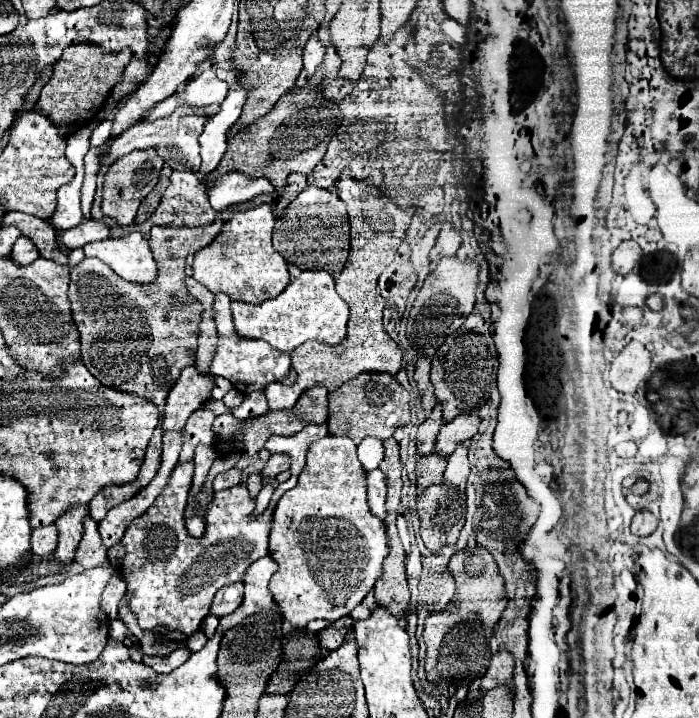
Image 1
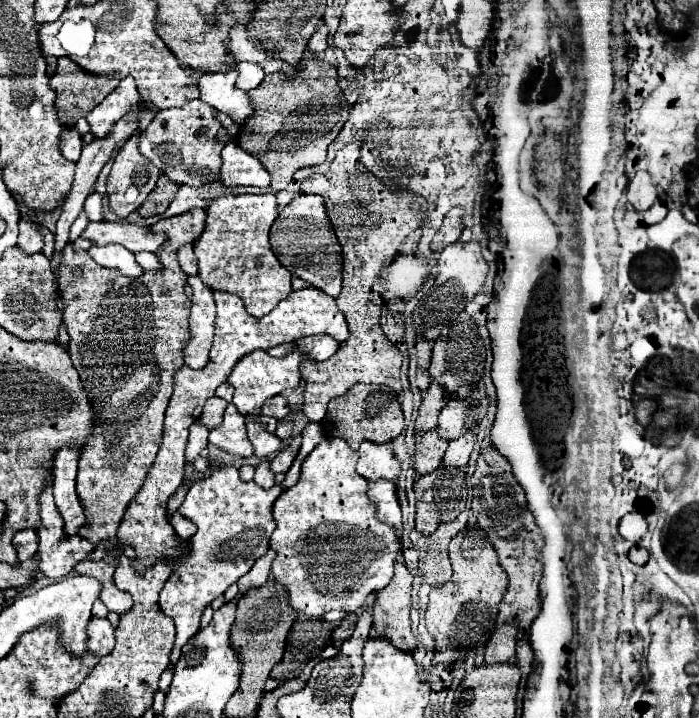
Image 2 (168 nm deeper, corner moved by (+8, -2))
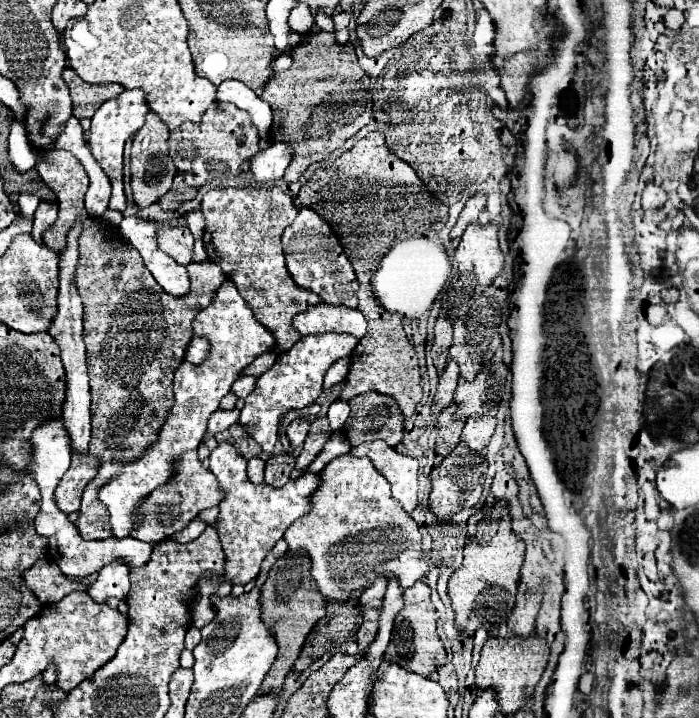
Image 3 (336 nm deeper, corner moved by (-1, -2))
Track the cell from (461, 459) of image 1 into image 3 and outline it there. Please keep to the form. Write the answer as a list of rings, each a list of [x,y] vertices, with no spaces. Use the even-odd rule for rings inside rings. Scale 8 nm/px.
[[[486,415],[486,417],[470,417],[462,429],[460,441],[466,443],[472,451],[482,451],[494,433],[496,419]]]

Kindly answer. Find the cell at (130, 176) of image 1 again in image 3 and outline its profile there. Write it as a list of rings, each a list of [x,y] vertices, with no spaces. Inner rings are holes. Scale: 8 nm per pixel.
[[[150,111],[146,115],[144,127],[136,133],[136,137],[132,141],[132,155],[130,155],[130,175],[132,175],[130,187],[132,187],[134,203],[140,209],[156,203],[162,195],[166,195],[172,185],[172,179],[176,175],[176,167],[168,155],[166,139],[168,139],[168,127],[162,123],[162,119],[156,113]]]

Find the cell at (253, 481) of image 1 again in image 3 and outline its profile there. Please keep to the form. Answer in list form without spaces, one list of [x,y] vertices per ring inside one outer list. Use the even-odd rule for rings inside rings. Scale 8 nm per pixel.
[[[252,457],[248,461],[248,479],[252,483],[262,483],[264,481],[264,461],[258,457]]]

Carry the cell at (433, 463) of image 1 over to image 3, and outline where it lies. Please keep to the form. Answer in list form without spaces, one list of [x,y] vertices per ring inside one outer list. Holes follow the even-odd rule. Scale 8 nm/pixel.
[[[452,403],[438,417],[438,423],[436,423],[438,439],[436,439],[436,449],[434,449],[438,457],[450,455],[454,451],[454,447],[458,445],[458,437],[462,433],[466,419],[454,419],[454,413],[456,413],[456,405]]]

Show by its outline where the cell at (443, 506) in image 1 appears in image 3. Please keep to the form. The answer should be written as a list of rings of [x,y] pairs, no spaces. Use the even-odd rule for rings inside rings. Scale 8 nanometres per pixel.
[[[468,447],[454,449],[448,457],[442,459],[438,467],[432,469],[430,481],[432,481],[432,491],[430,491],[430,511],[436,515],[440,521],[448,521],[454,513],[462,509],[470,509],[480,501],[482,495],[482,485],[484,485],[484,469],[488,471],[486,459],[480,457],[480,453],[470,451]]]

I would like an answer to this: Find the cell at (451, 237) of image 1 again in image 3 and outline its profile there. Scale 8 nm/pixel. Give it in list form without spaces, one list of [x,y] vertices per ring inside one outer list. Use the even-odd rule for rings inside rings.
[[[478,193],[478,195],[470,197],[470,199],[466,201],[466,205],[464,205],[464,209],[462,209],[462,213],[460,213],[460,217],[458,217],[458,221],[456,221],[450,237],[452,237],[452,239],[458,239],[458,237],[464,233],[466,225],[478,223],[478,215],[480,215],[480,211],[484,209],[484,205],[486,205],[486,195]]]

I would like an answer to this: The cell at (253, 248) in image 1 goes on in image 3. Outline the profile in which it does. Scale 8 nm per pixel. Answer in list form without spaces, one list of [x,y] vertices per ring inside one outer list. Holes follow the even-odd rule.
[[[280,187],[214,189],[204,195],[200,211],[206,219],[204,247],[208,251],[208,259],[220,265],[224,275],[236,283],[240,295],[252,307],[254,317],[274,333],[278,347],[288,351],[300,339],[290,321],[296,313],[308,307],[308,291],[294,285],[280,245],[282,231],[298,215],[298,207],[294,205],[292,197]]]

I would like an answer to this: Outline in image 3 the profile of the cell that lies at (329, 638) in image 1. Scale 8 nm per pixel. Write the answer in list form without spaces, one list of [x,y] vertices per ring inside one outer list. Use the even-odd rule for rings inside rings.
[[[368,609],[368,611],[364,611],[364,615],[362,615],[364,621],[362,621],[362,625],[360,625],[358,633],[356,633],[356,643],[358,643],[358,647],[360,647],[360,653],[366,651],[366,647],[372,643],[374,635],[376,635],[378,615],[380,615],[380,611],[376,611],[376,609]]]

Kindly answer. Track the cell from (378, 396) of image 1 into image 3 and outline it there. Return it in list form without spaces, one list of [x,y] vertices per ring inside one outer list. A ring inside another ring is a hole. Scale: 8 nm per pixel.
[[[366,391],[348,401],[350,417],[342,427],[346,441],[356,447],[366,441],[382,439],[396,447],[404,437],[404,417],[394,397]]]

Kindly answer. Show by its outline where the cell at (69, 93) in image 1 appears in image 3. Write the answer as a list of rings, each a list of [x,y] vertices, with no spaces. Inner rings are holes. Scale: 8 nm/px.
[[[70,67],[64,69],[62,79],[66,81],[66,85],[70,89],[72,115],[76,119],[92,117],[102,103],[106,103],[110,97],[116,97],[118,93],[124,91],[124,87],[118,85],[118,83],[112,83],[112,85],[90,85],[90,83],[82,81],[78,77],[78,73],[74,73],[74,69],[70,69]]]

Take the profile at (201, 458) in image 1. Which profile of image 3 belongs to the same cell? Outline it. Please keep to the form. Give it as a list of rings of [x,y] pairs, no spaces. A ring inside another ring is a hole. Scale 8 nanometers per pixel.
[[[232,409],[232,411],[216,411],[214,415],[210,415],[208,421],[208,435],[218,435],[222,431],[226,431],[230,425],[234,425],[238,421],[240,411]]]

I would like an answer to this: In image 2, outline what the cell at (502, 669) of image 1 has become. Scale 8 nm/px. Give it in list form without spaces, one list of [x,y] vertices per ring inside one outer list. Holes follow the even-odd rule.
[[[513,623],[499,625],[487,643],[485,661],[487,663],[515,661],[515,643],[517,643],[517,625]]]

